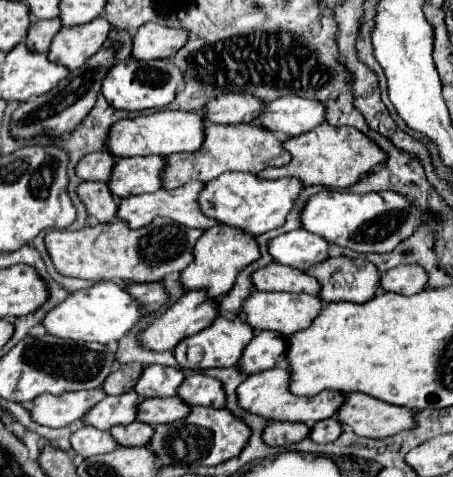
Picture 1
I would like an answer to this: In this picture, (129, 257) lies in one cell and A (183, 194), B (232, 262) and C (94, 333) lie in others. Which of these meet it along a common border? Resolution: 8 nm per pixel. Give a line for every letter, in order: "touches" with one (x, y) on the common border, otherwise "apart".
A: touches (155, 219)
B: touches (193, 251)
C: touches (106, 280)

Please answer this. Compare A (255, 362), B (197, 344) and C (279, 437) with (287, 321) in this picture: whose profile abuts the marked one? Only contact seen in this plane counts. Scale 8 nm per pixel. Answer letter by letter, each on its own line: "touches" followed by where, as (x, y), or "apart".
A: touches (273, 330)
B: touches (248, 323)
C: apart

